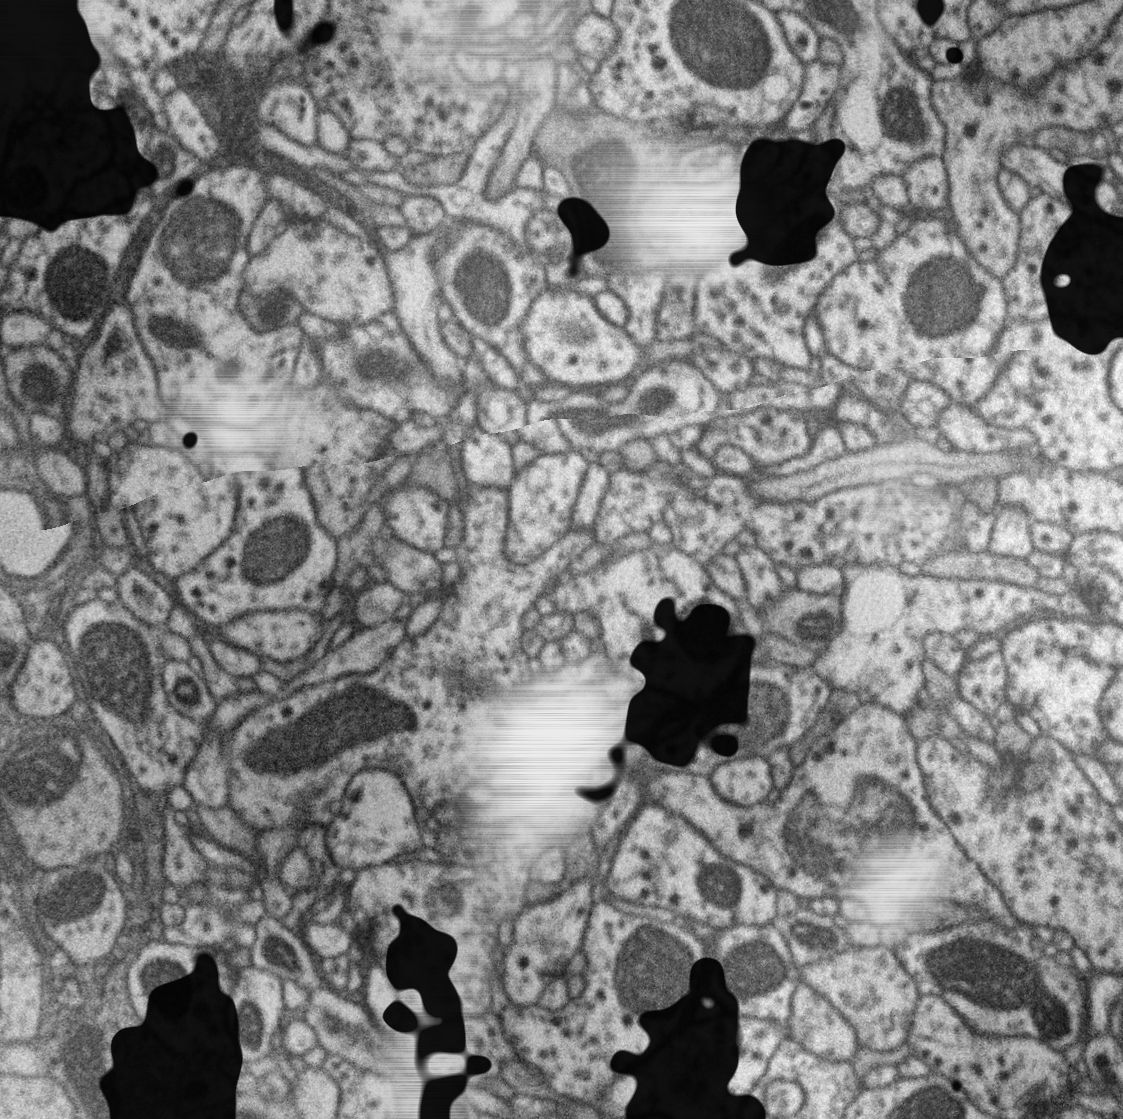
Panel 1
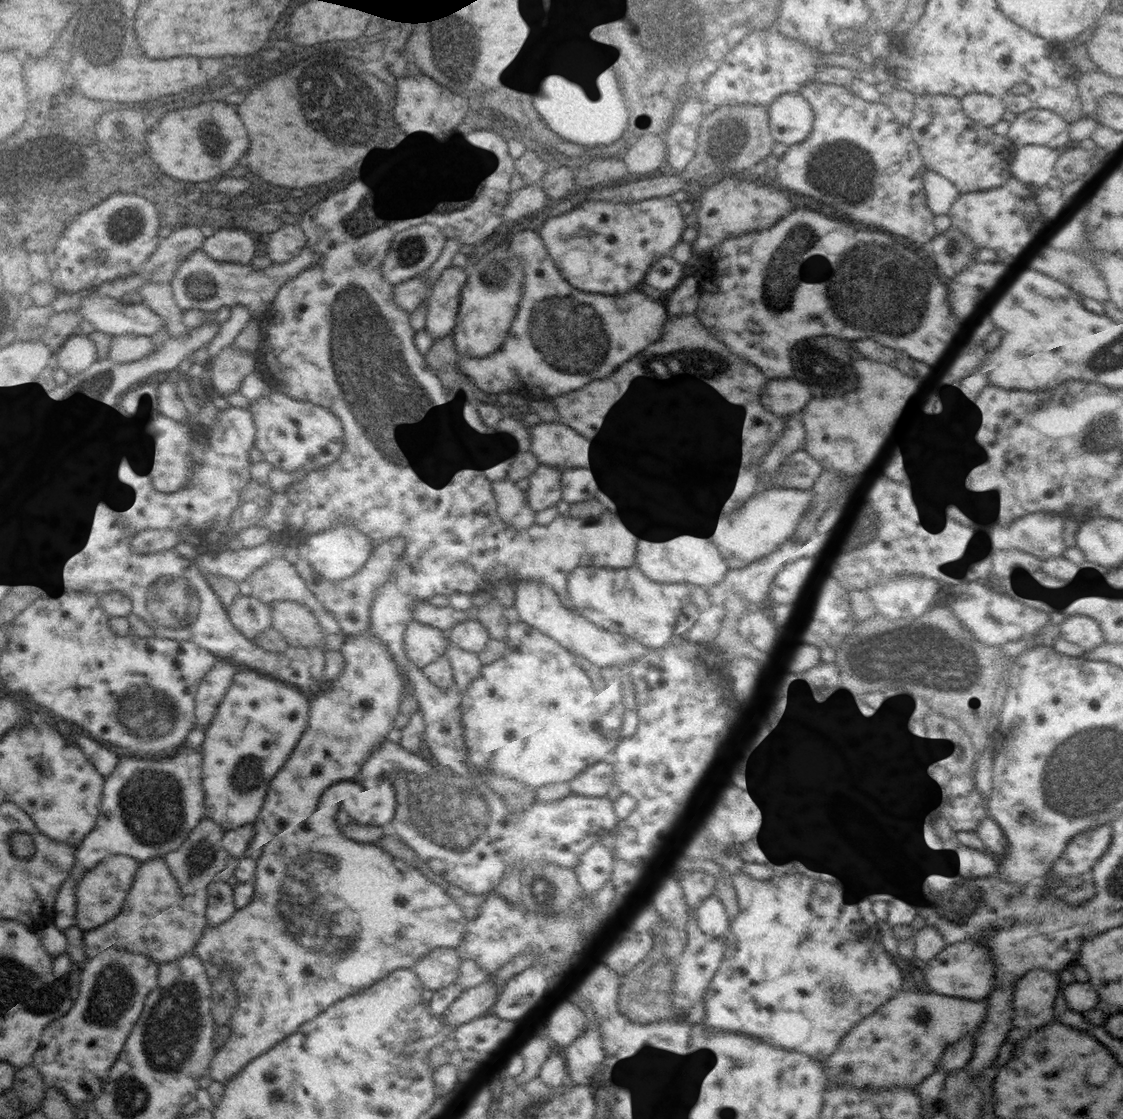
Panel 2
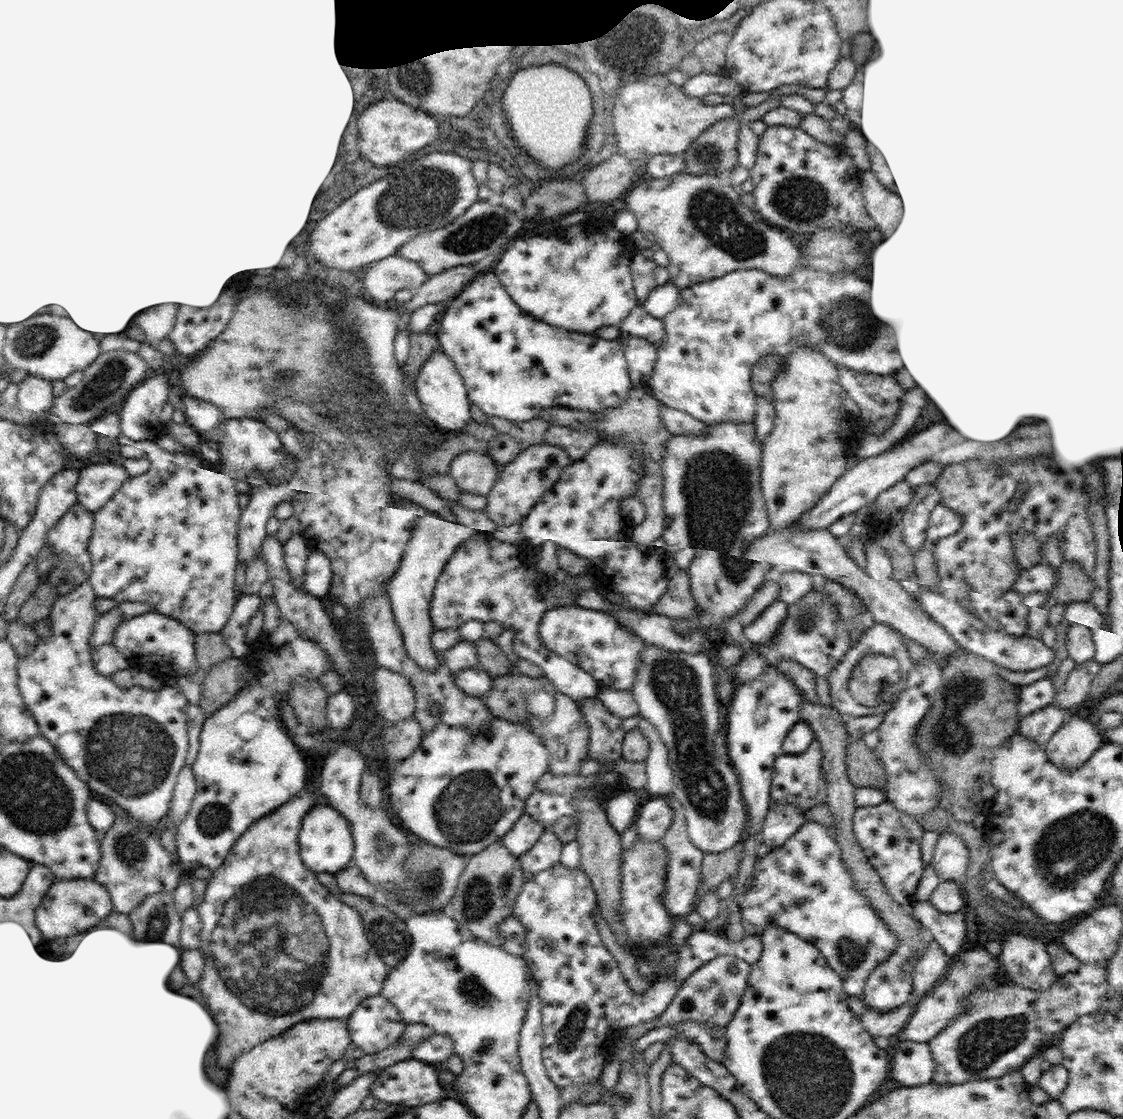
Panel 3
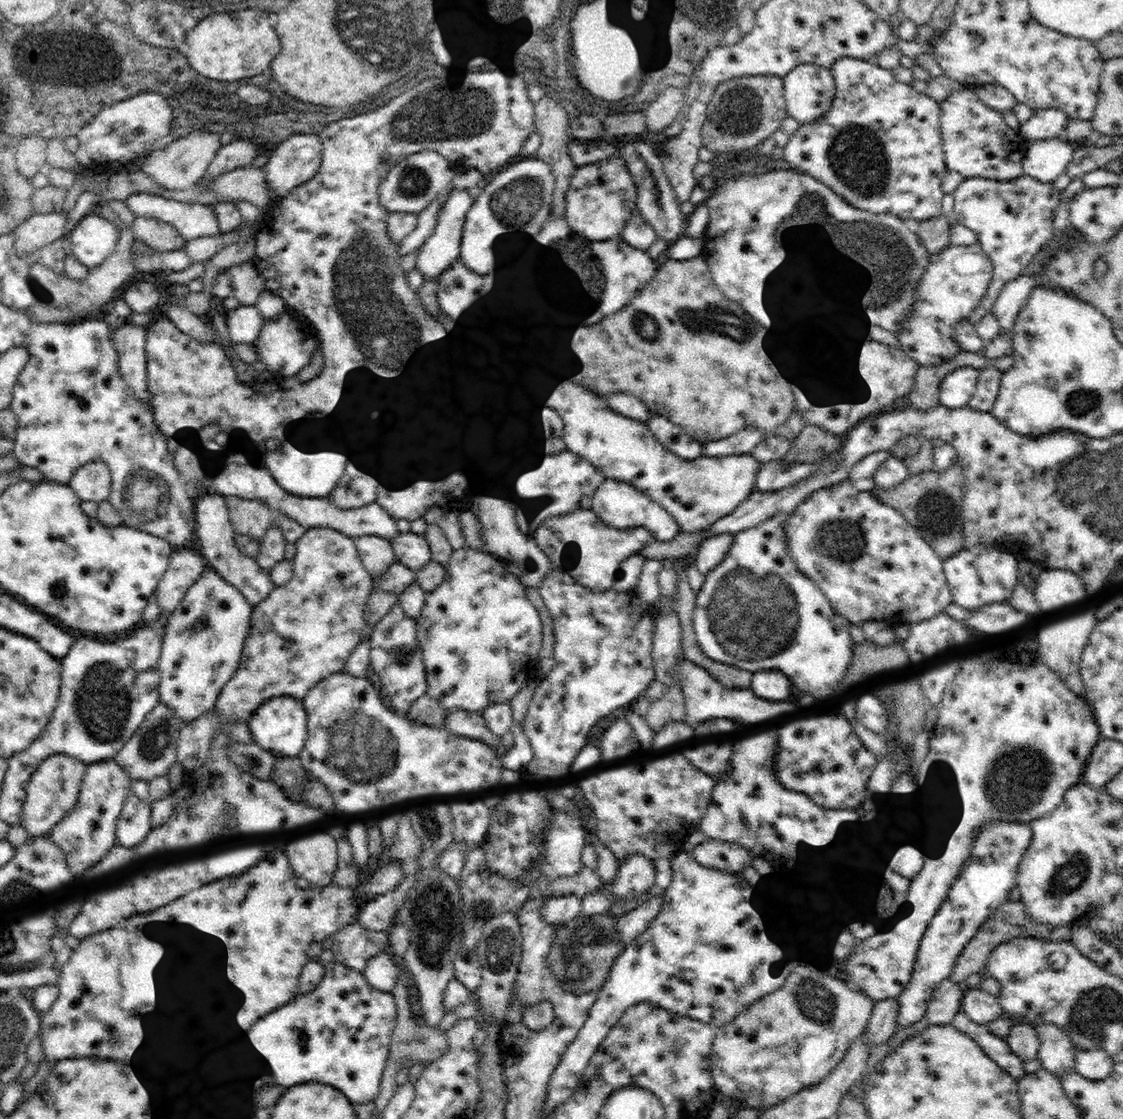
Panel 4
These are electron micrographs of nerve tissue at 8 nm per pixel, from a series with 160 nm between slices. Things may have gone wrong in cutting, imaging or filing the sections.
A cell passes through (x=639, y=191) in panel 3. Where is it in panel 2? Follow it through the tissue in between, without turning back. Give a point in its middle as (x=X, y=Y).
(x=734, y=207)

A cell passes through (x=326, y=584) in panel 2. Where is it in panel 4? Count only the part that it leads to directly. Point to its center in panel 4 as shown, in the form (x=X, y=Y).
(x=359, y=486)

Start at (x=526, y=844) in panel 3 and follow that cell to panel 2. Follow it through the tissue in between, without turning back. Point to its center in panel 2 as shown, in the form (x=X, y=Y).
(x=595, y=783)

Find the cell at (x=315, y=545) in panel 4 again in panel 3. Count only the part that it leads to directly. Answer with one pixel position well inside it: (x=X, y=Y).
(x=280, y=949)

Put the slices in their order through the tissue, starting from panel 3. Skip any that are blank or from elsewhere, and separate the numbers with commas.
3, 1, 2, 4

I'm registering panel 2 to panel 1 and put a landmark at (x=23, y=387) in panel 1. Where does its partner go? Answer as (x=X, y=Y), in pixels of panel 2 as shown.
(x=732, y=110)

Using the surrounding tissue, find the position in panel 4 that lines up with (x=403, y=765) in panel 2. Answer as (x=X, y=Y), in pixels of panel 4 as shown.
(x=343, y=685)

